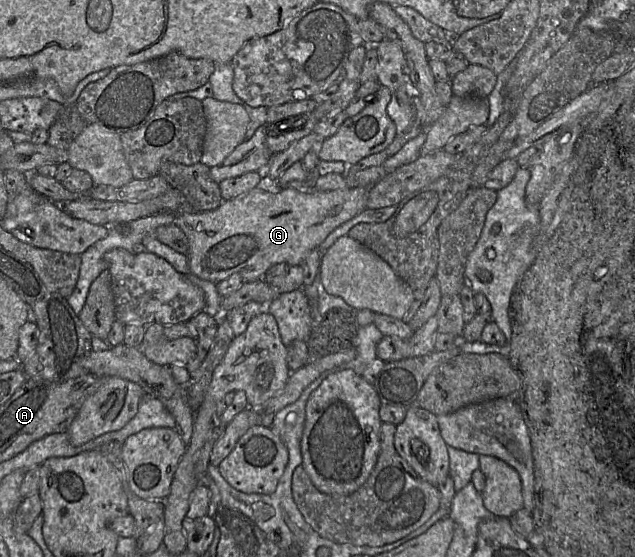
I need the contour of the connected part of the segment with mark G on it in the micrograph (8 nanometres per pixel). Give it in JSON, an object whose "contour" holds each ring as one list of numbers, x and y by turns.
{"contour":[[264,183,246,194,236,197,227,201,223,201,222,204,214,210,210,211,181,211,175,214,175,220,173,221,178,227,180,227,188,238,188,261,190,267,190,273,197,276,200,279,218,283,233,273,239,273,244,281,254,281,263,279,267,270,277,263,287,263,289,265,300,265,306,255,313,249,317,249,319,245,327,238,327,236,338,228,343,223,349,221,361,211,366,209,366,202,368,197,368,188,356,187,338,189,325,192,307,193,291,189,288,187,273,187,271,184]]}

